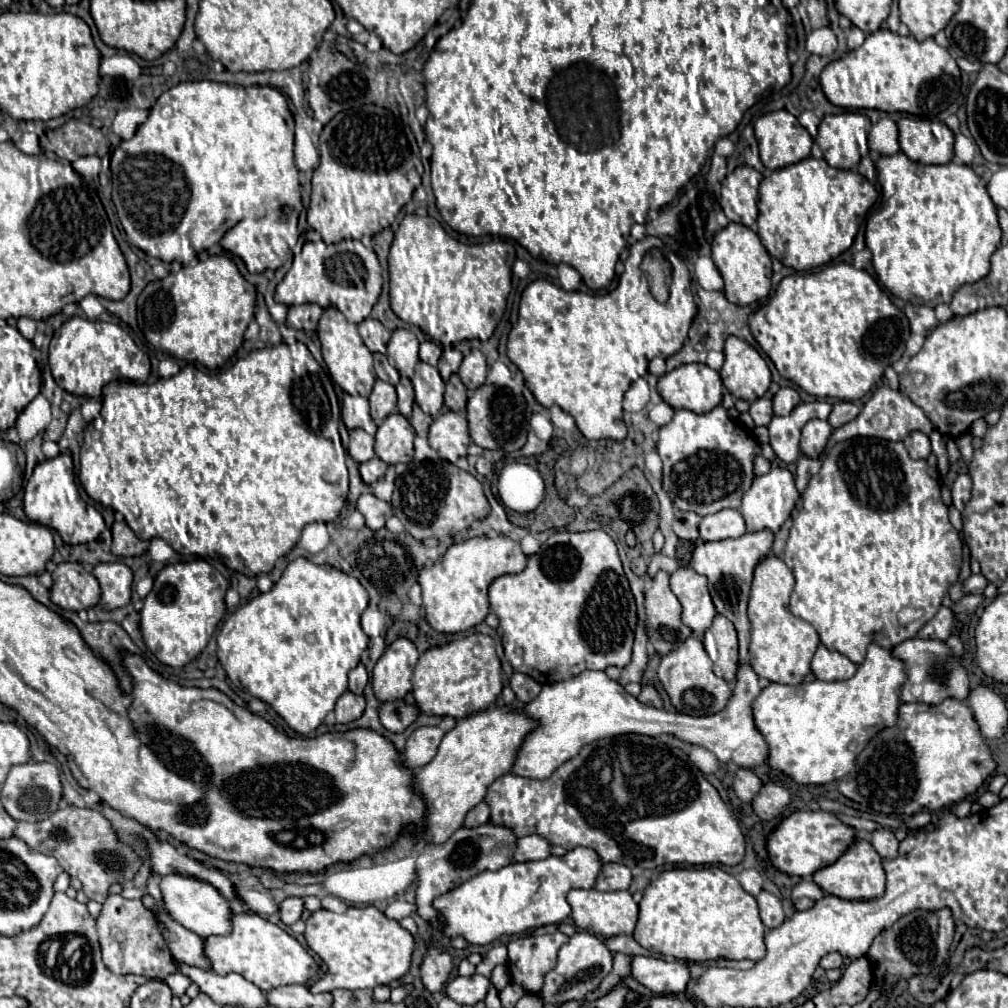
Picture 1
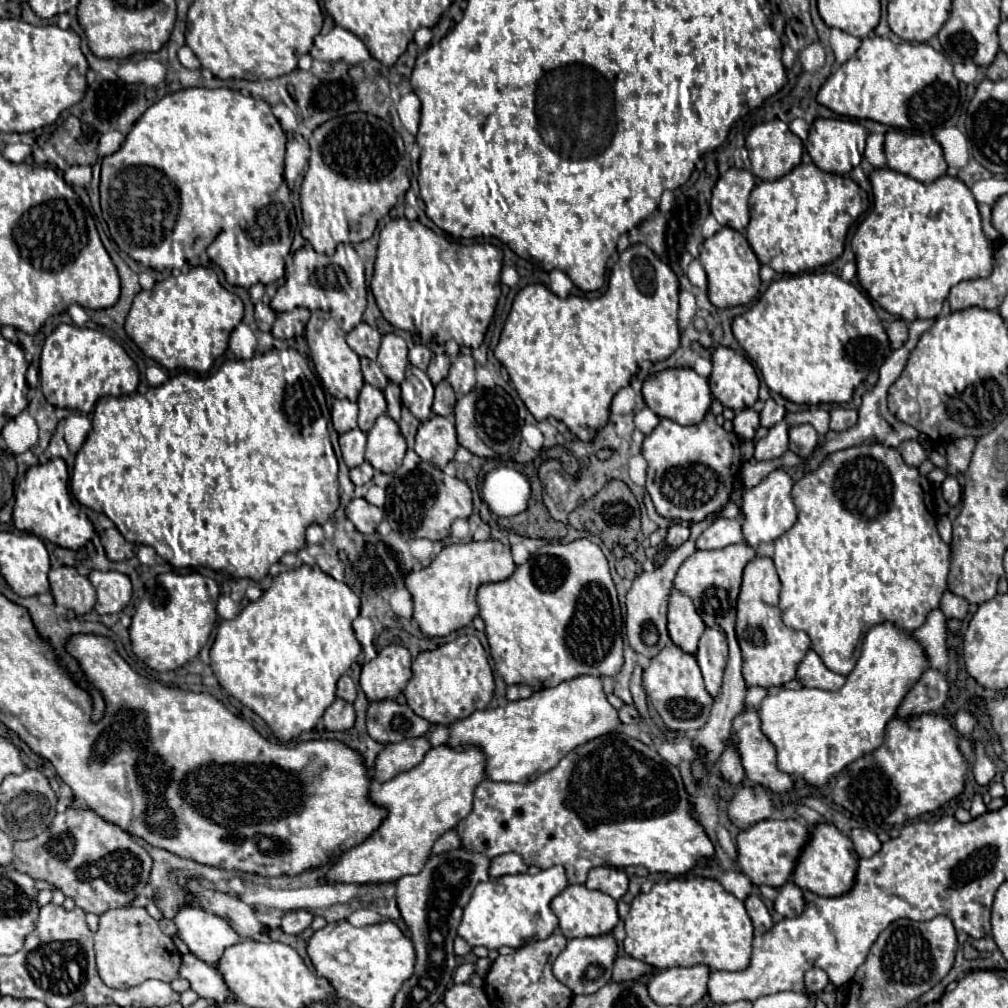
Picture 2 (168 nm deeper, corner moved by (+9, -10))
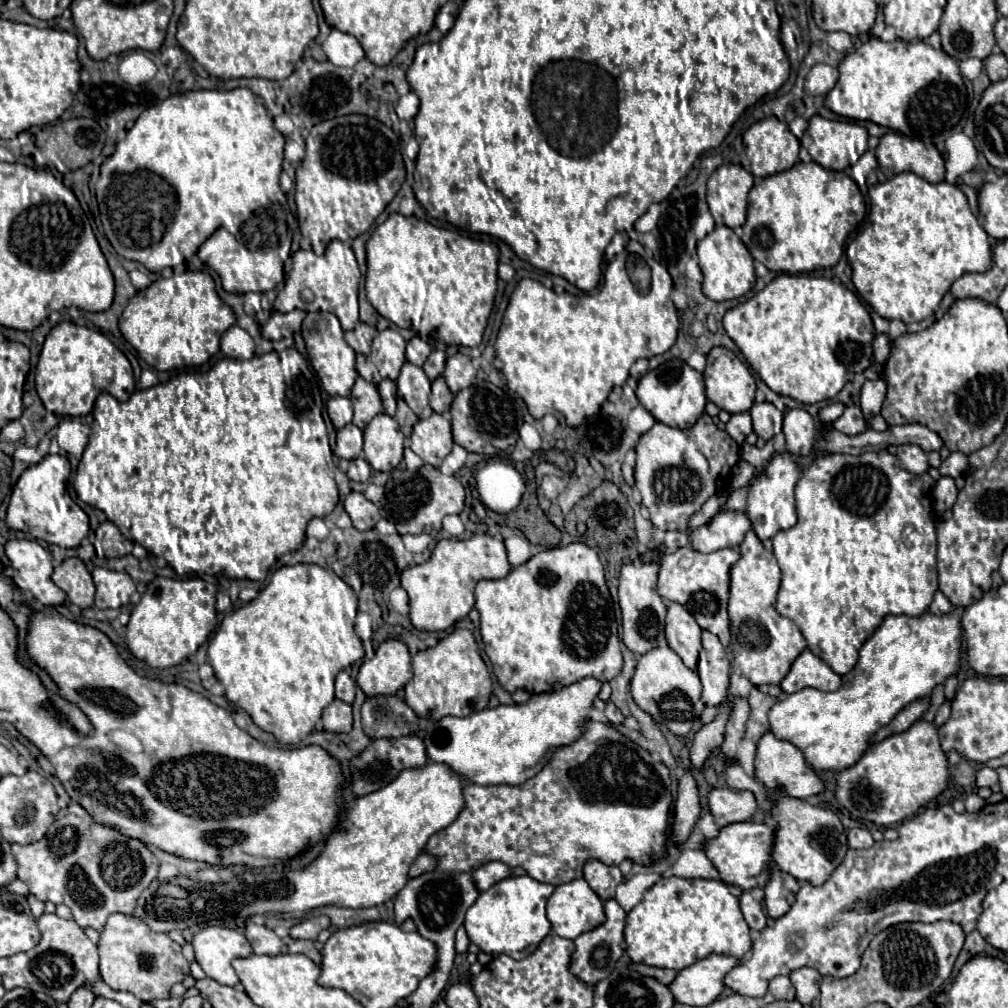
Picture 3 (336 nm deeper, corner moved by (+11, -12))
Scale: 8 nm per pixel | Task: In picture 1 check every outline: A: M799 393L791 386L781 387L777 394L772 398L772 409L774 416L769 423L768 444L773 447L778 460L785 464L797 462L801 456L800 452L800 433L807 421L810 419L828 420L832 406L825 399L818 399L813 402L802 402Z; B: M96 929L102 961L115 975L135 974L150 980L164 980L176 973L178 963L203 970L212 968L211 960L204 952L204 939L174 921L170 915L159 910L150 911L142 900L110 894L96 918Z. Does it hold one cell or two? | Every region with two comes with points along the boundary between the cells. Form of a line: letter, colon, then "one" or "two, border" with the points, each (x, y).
A: two, border (802, 402), (797, 404), (787, 414), (774, 416)
B: two, border (155, 912), (154, 915), (161, 925), (161, 930), (169, 950), (178, 962)

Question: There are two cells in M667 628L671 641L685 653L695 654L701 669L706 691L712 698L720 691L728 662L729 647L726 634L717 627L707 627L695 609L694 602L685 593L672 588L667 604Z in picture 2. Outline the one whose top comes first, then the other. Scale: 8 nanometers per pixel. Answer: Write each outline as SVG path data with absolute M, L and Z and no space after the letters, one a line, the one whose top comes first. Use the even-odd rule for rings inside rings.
M676 588L671 589L668 599L667 628L673 644L690 654L696 654L698 640L707 629L695 609L694 602Z
M707 627L698 641L695 657L706 691L714 698L722 688L728 662L729 647L726 634L717 627Z

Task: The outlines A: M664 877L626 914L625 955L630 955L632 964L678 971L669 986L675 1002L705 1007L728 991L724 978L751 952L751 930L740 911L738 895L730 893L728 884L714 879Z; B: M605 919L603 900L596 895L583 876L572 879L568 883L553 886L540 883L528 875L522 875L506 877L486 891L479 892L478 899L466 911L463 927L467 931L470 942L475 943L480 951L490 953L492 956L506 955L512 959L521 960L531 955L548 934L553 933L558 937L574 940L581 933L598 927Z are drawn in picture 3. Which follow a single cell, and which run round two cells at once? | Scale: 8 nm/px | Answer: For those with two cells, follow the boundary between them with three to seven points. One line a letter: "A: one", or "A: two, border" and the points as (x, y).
A: two, border (741, 959), (730, 954), (712, 953), (699, 958), (678, 971)
B: two, border (555, 886), (546, 899), (544, 906), (545, 915), (552, 932)

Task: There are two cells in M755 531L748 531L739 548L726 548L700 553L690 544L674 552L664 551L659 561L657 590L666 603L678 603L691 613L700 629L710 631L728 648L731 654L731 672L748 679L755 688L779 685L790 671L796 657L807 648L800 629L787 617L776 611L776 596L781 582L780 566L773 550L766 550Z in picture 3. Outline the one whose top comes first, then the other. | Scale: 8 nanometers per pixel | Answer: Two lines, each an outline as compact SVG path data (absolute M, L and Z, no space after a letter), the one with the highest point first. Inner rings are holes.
M748 531L740 543L740 559L730 569L728 614L731 632L731 672L748 679L755 688L779 685L796 657L807 648L800 629L776 611L781 582L780 566L773 550L766 550L755 531Z
M690 544L680 547L674 552L664 551L659 561L657 590L658 595L666 603L678 603L691 613L700 629L710 631L722 642L724 647L731 646L731 632L728 614L728 598L730 590L730 569L740 559L739 548L726 548L712 551L712 553L700 553L695 551Z

